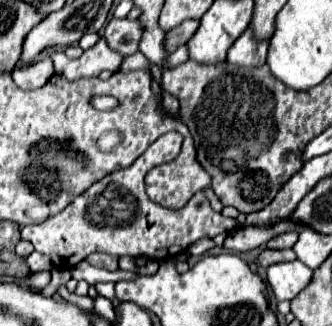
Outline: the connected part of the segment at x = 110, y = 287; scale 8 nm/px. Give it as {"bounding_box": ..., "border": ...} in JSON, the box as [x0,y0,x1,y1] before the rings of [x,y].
{"bounding_box":[94,283,120,307],"border":[[[94,283],[94,289],[96,289],[96,293],[98,293],[98,295],[102,295],[102,297],[110,299],[114,307],[118,307],[118,305],[120,305],[118,297],[114,295],[114,283]]]}

